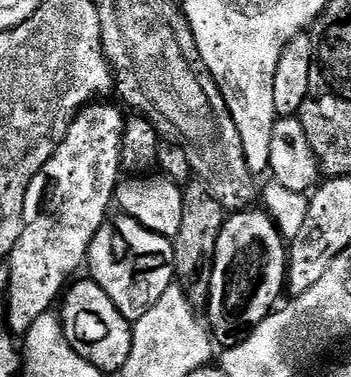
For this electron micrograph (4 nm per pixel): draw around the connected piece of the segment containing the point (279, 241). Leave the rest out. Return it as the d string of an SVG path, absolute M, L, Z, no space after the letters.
M236 210L225 219L222 234L218 234L218 246L214 254L214 270L210 278L210 290L206 307L206 320L211 327L212 339L217 345L232 348L242 342L277 307L280 295L286 292L289 249L286 241L276 229L276 223L263 210Z

